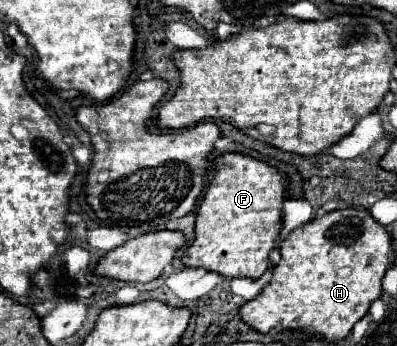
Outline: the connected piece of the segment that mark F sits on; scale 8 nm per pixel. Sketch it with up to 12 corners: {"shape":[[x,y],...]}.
{"shape":[[217,157],[185,267],[261,277],[287,177]]}

